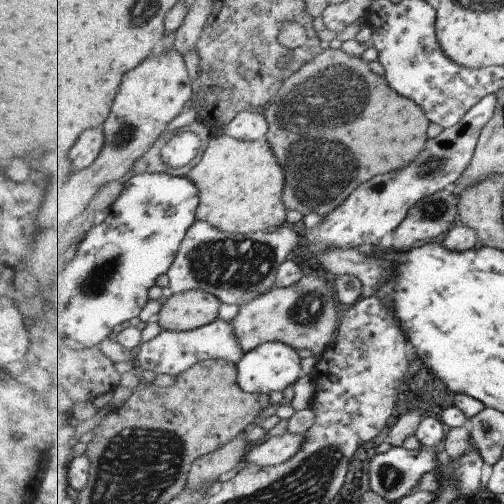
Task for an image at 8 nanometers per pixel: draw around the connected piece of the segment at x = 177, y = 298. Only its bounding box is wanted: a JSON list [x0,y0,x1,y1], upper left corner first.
[155,290,221,331]

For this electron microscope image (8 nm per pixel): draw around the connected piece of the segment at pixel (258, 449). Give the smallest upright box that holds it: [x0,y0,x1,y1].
[244,433,307,468]

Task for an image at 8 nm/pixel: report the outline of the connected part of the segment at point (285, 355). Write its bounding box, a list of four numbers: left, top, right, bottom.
[236,342,301,394]

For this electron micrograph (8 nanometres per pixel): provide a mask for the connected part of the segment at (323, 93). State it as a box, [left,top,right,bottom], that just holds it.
[263,48,431,216]

